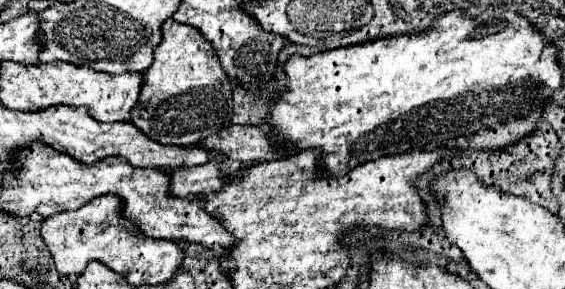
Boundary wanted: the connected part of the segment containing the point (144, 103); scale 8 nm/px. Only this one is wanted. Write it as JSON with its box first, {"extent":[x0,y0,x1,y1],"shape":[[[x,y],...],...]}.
{"extent":[131,19,233,147],"shape":[[[169,19],[165,25],[161,25],[161,43],[157,45],[157,51],[153,51],[153,65],[143,73],[143,89],[139,93],[137,105],[131,109],[131,123],[143,131],[147,137],[161,145],[177,145],[177,147],[189,147],[197,143],[203,137],[219,133],[223,127],[231,123],[233,113],[233,99],[231,99],[231,85],[221,69],[219,57],[213,49],[213,45],[189,25],[179,25],[177,21]]]}

